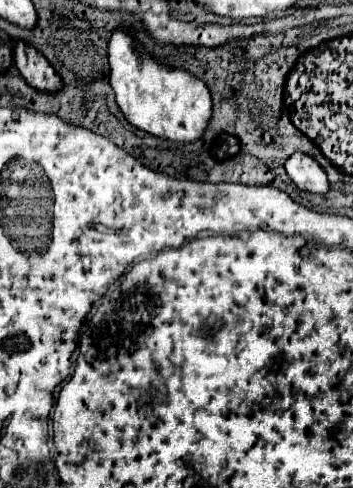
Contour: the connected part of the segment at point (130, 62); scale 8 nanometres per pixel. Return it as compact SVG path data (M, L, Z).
M127 28L115 30L109 42L109 82L125 118L149 134L167 140L197 140L211 118L211 92L207 84L183 68L169 68L161 62L141 62L133 36Z

